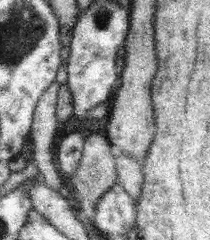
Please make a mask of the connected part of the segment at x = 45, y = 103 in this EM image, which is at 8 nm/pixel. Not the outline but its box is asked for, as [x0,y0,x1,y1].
[30,80,61,193]

